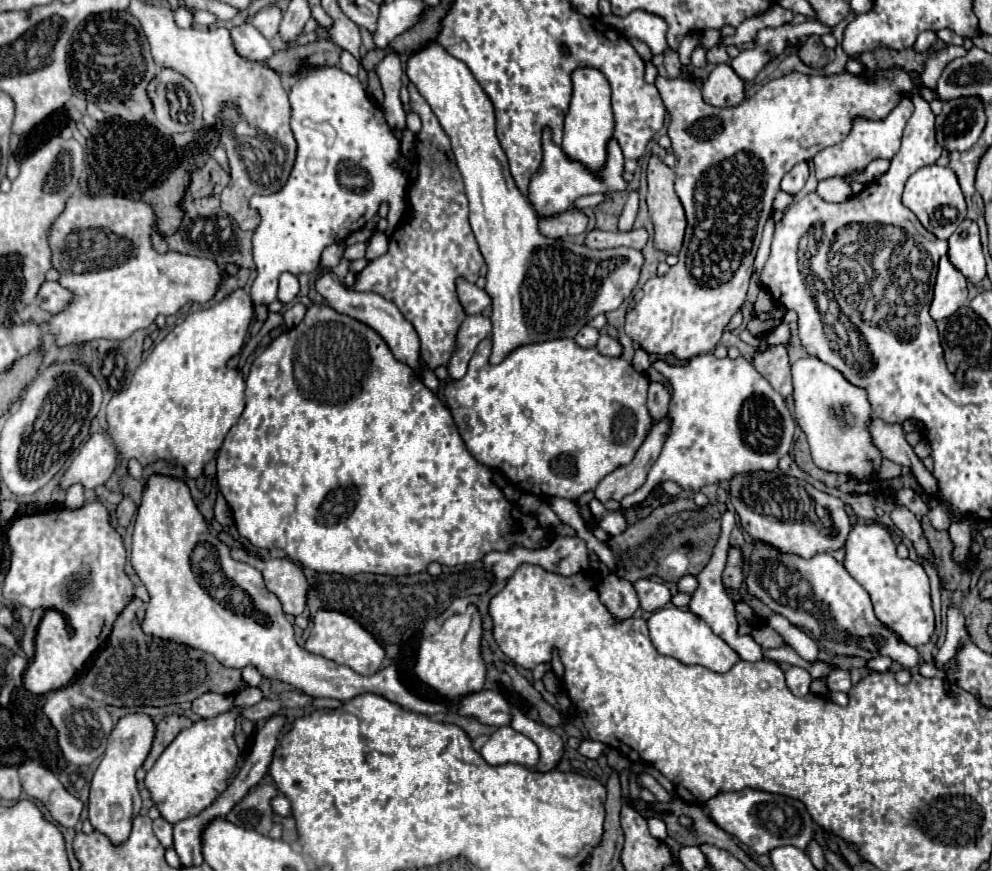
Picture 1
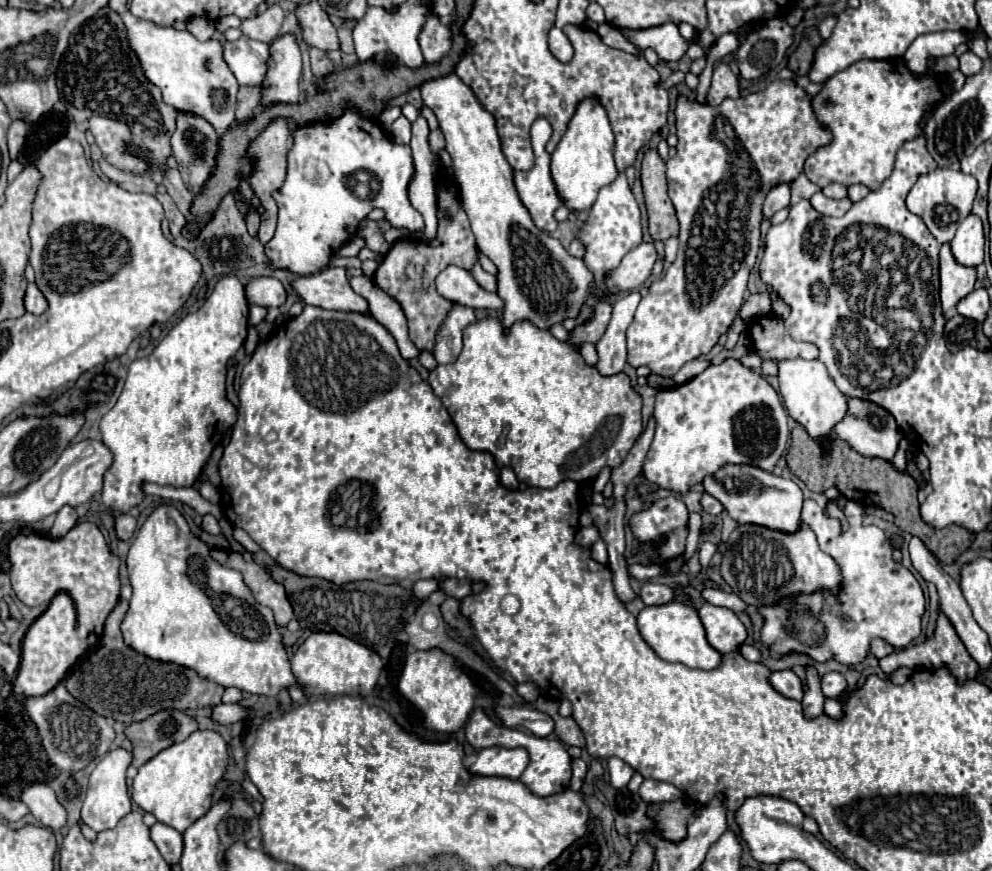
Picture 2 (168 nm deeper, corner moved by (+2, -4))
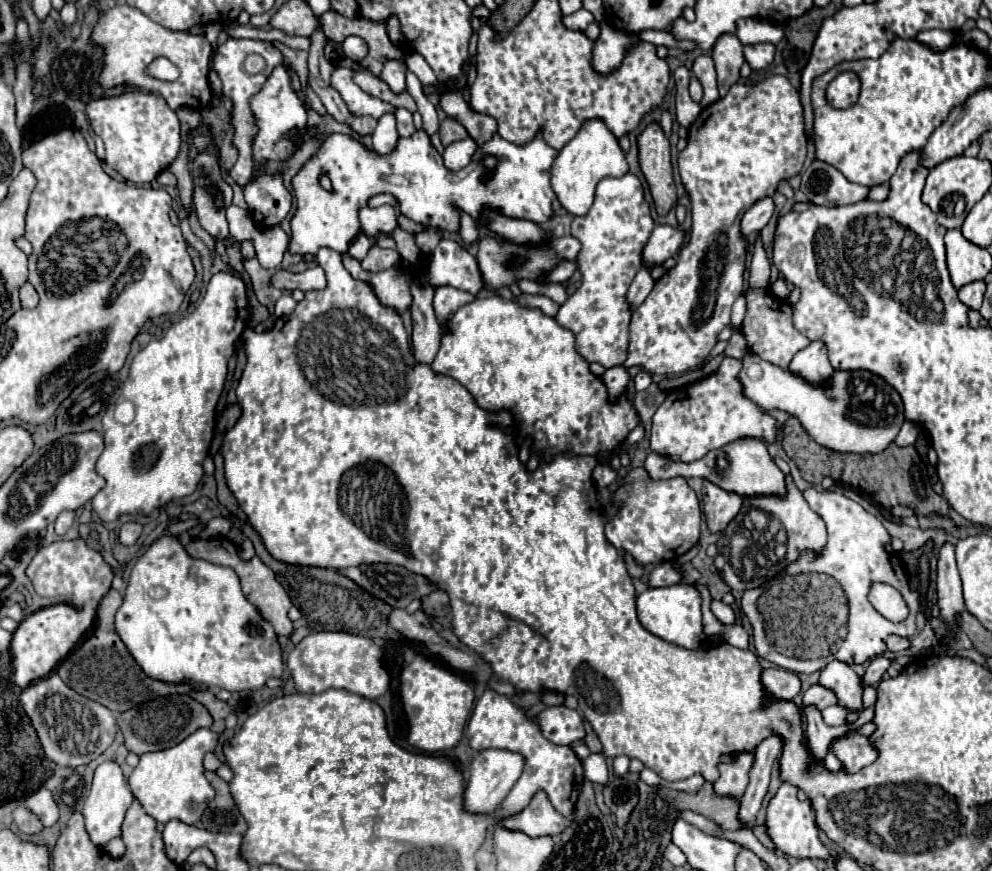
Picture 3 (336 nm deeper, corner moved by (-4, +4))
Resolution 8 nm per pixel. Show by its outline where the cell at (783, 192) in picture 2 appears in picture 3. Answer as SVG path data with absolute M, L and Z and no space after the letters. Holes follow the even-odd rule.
M766 196L766 198L758 200L758 202L756 202L752 208L748 208L748 212L742 216L742 220L740 220L740 234L742 234L742 236L748 236L748 234L752 234L752 232L762 230L762 228L768 224L772 212L774 212L774 202L772 202L772 198Z

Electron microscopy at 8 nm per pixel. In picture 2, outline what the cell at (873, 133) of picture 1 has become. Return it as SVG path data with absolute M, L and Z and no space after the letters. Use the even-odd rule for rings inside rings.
M892 58L892 60L860 60L852 64L850 68L836 72L830 80L824 82L824 88L820 94L814 96L814 112L822 124L826 124L834 140L826 148L818 148L806 164L804 164L804 174L808 176L810 182L818 186L826 186L830 182L840 182L844 186L852 184L866 184L872 190L882 184L886 176L890 176L894 168L894 156L896 150L906 142L912 140L914 136L920 134L918 122L924 112L932 110L942 98L948 96L948 80L942 76L914 76L902 58Z

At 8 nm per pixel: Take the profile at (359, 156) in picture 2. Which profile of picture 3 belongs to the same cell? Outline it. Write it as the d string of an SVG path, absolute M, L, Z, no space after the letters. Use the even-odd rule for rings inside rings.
M424 130L414 132L410 138L400 138L396 152L380 156L364 148L350 134L332 134L314 158L292 178L294 198L298 210L292 218L292 238L288 252L316 254L326 246L340 254L348 252L350 242L360 234L358 210L366 206L368 198L388 192L398 204L400 212L424 226L440 226L450 234L458 234L460 216L468 214L482 226L484 210L496 210L508 218L522 218L542 224L552 218L552 202L556 194L550 186L550 166L558 156L558 150L550 148L542 138L534 138L524 146L516 146L494 134L484 146L482 156L494 156L496 166L486 170L480 160L470 162L466 168L452 172L444 166L442 156L432 146L430 136ZM326 172L332 180L332 192L320 188L318 176Z

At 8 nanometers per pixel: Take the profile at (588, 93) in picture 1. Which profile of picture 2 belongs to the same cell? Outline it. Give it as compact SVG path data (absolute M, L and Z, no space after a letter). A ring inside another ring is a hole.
M584 98L578 102L576 112L568 124L566 134L558 142L556 150L552 152L552 178L556 182L556 188L564 200L564 206L570 210L588 210L592 208L600 188L612 184L618 176L618 170L614 166L612 158L614 148L614 132L610 126L610 120L606 116L606 110L596 98Z

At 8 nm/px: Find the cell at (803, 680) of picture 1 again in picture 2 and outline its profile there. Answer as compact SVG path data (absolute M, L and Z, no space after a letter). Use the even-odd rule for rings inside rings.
M780 670L780 672L772 672L770 676L770 684L784 694L786 698L792 700L802 700L802 680L792 672L792 670Z

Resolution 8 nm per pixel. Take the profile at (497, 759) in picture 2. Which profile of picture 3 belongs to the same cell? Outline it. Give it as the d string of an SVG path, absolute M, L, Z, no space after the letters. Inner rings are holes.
M482 750L470 764L470 776L464 790L464 810L470 814L492 814L520 778L522 768L524 768L524 758L516 752Z

